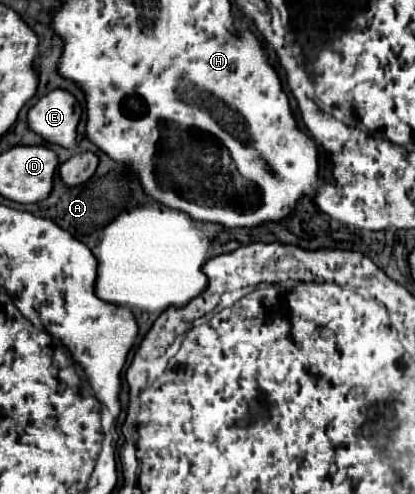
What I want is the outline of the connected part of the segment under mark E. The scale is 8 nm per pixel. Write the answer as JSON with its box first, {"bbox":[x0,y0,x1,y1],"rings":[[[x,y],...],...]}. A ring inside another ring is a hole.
{"bbox":[29,90,81,148],"rings":[[[53,90],[29,110],[29,128],[47,142],[73,148],[81,122],[81,108],[77,112],[77,104],[79,102],[71,92]]]}

